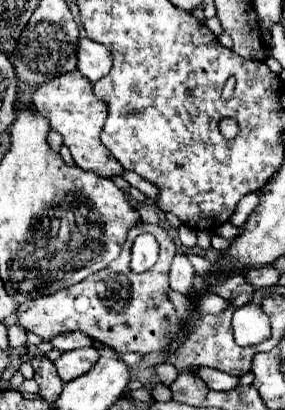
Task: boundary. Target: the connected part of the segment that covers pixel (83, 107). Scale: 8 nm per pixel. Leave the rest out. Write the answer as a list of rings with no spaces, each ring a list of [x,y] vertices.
[[[78,71],[64,73],[52,81],[46,81],[40,85],[30,99],[32,111],[40,113],[44,119],[48,119],[52,131],[58,131],[64,139],[64,145],[70,149],[74,161],[80,169],[94,171],[102,177],[114,177],[122,175],[122,165],[112,157],[112,153],[102,145],[100,131],[104,127],[106,119],[106,105],[98,101],[92,93],[92,83]]]

